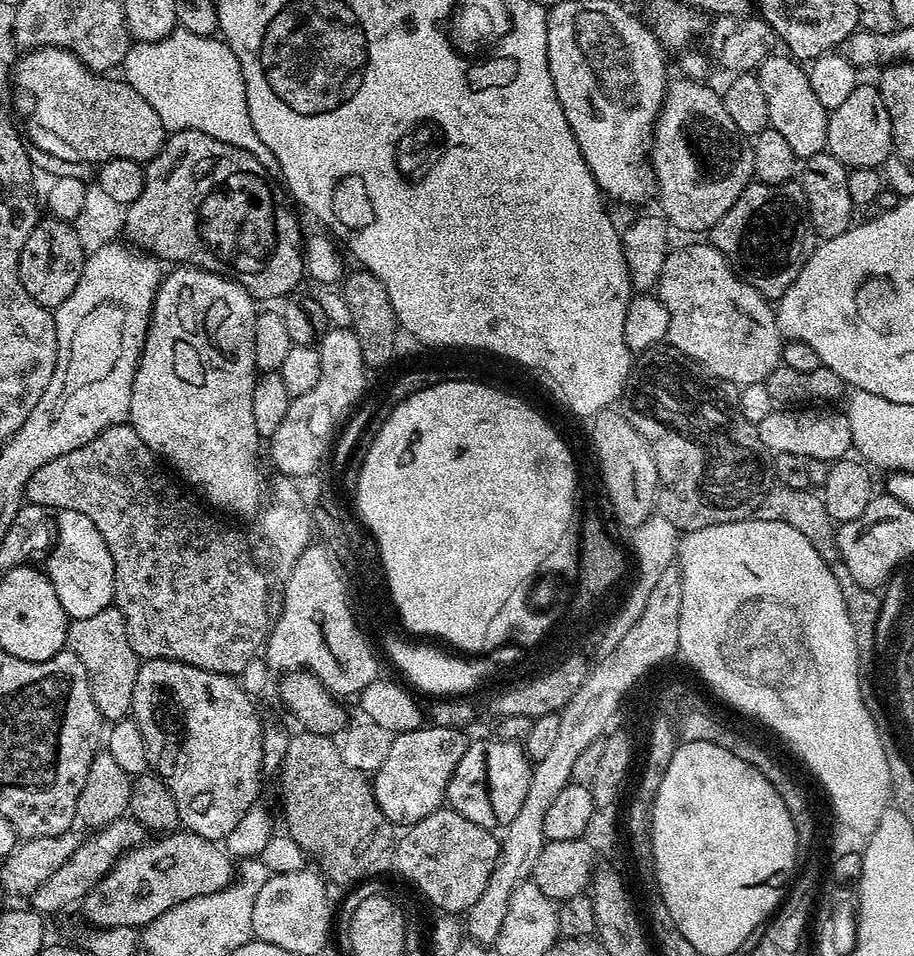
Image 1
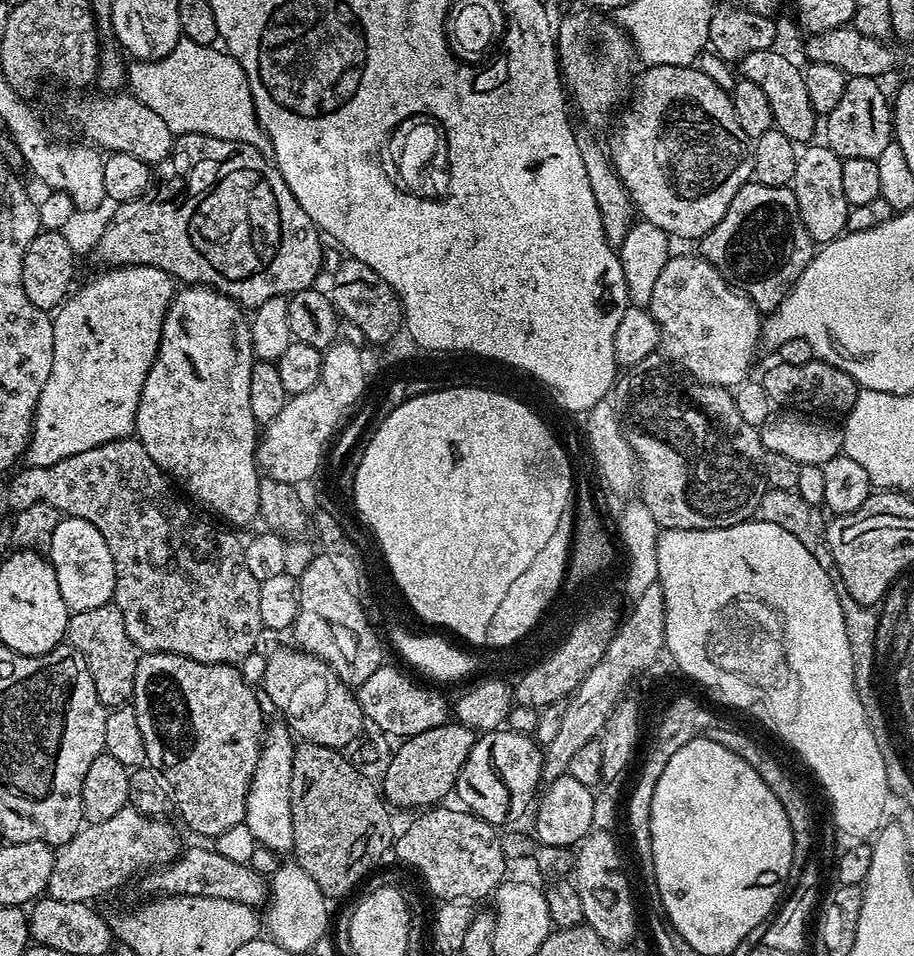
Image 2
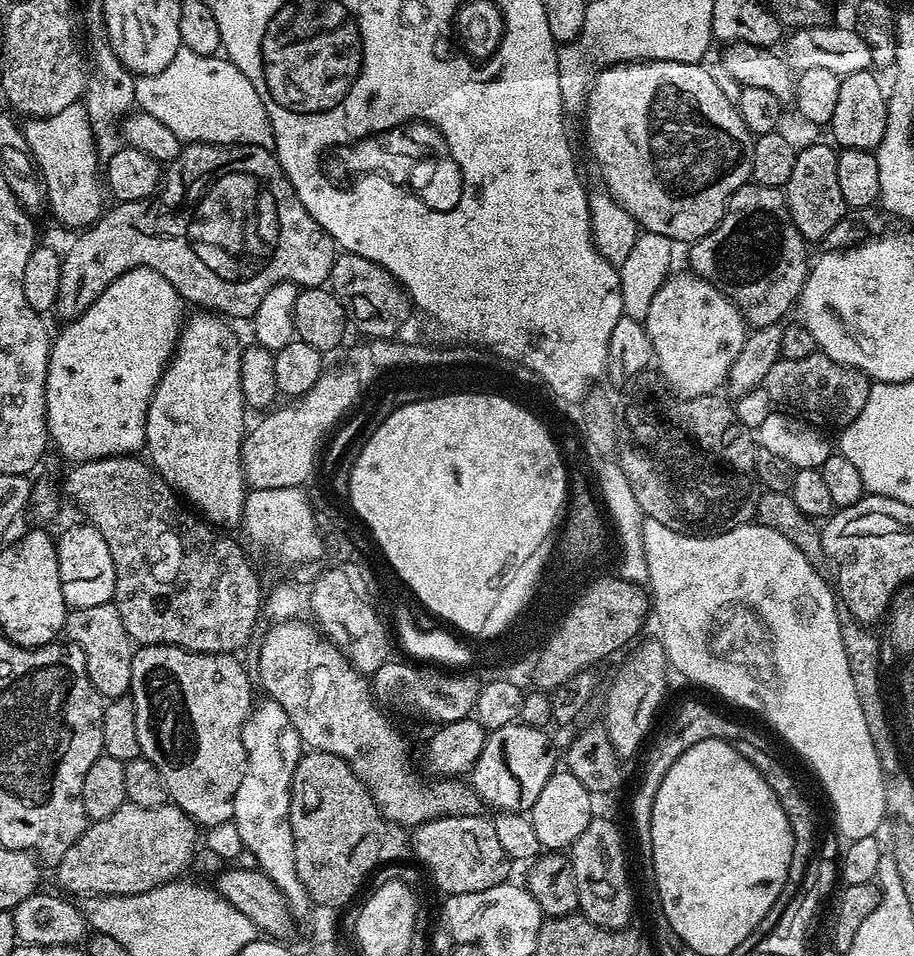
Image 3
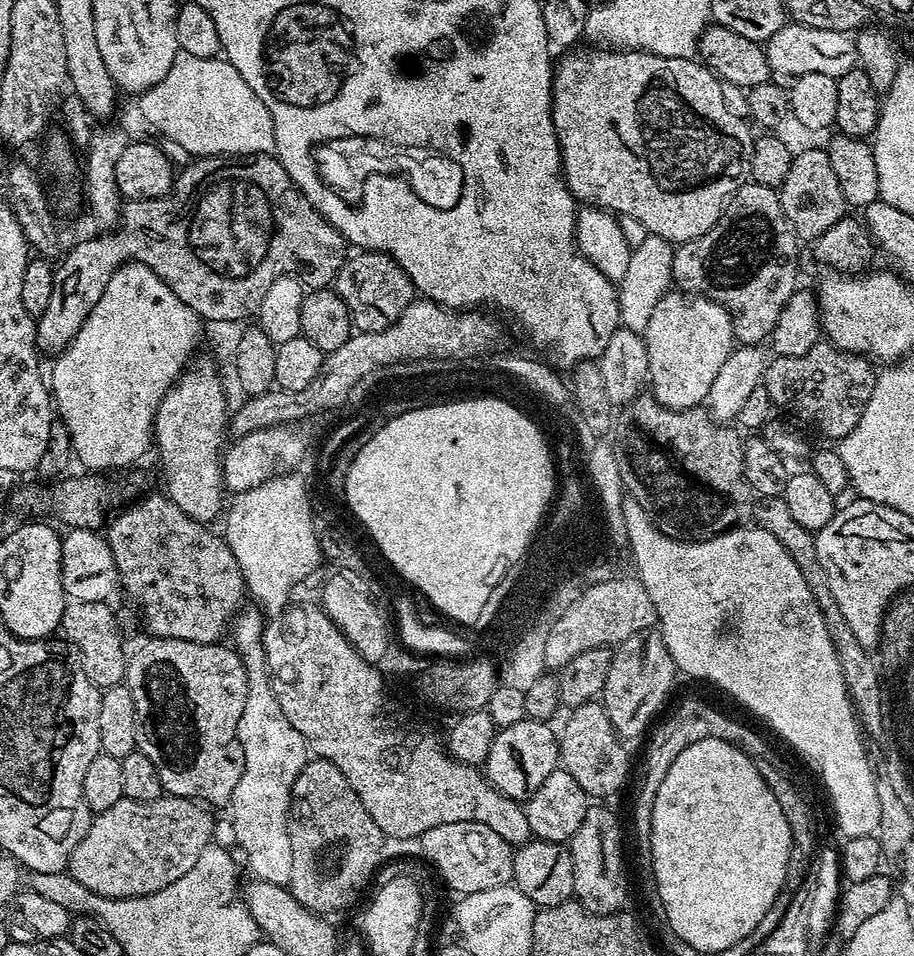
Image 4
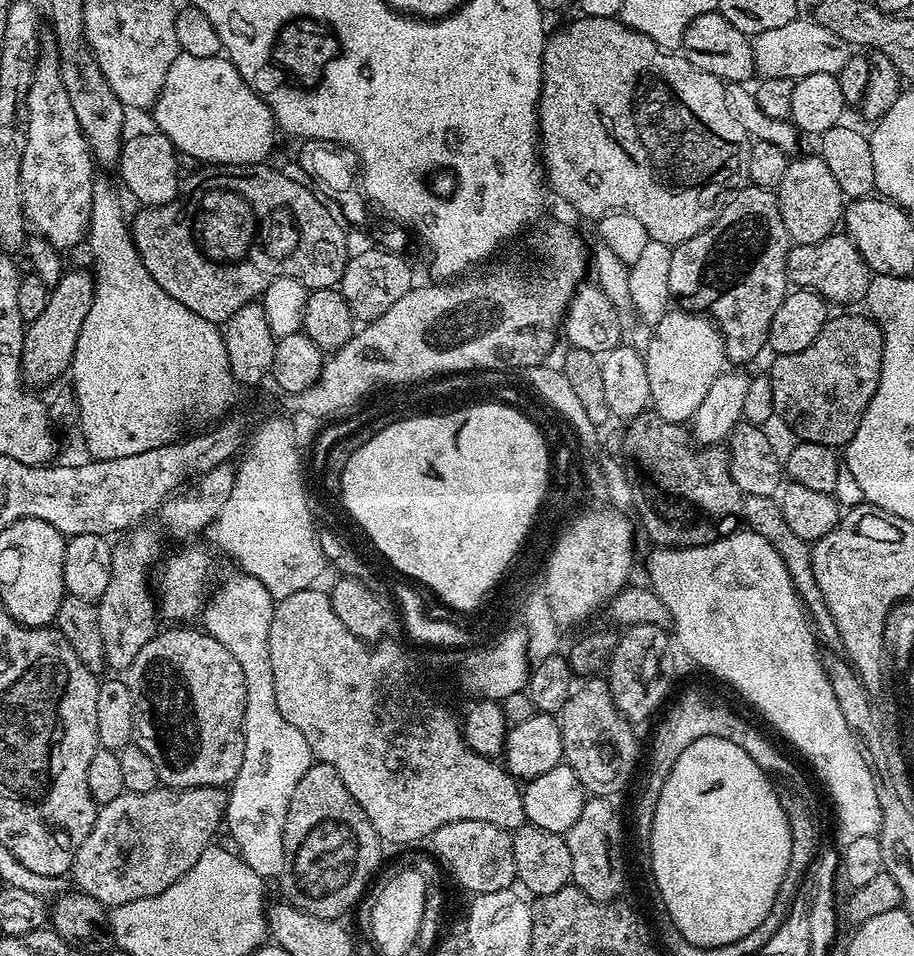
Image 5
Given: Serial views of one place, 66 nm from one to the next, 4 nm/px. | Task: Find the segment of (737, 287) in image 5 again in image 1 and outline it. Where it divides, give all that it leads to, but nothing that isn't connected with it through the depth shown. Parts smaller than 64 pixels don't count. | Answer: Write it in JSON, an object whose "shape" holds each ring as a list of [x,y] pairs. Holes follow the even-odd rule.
{"shape":[[[753,182],[711,228],[710,243],[728,259],[740,279],[754,286],[769,302],[775,302],[790,290],[790,282],[794,282],[802,266],[806,266],[818,237],[810,223],[806,198],[799,183]]]}

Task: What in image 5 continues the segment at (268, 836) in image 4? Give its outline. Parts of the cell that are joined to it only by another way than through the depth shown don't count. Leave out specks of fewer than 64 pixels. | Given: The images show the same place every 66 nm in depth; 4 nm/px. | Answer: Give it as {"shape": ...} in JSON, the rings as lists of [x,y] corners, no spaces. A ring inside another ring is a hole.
{"shape":[[[239,570],[232,573],[221,582],[220,585],[207,597],[202,613],[203,631],[213,636],[230,654],[238,666],[242,666],[242,674],[246,678],[246,710],[244,711],[244,749],[242,750],[242,766],[230,785],[228,792],[228,810],[226,813],[226,832],[232,835],[239,843],[241,851],[240,859],[254,870],[254,874],[265,878],[279,877],[284,865],[284,847],[282,846],[282,834],[286,826],[286,810],[290,810],[290,798],[294,798],[294,789],[298,782],[302,782],[302,774],[310,770],[314,757],[306,738],[286,718],[282,718],[282,710],[278,710],[278,698],[274,690],[274,670],[270,666],[270,622],[276,609],[275,603],[258,582],[250,574]]]}

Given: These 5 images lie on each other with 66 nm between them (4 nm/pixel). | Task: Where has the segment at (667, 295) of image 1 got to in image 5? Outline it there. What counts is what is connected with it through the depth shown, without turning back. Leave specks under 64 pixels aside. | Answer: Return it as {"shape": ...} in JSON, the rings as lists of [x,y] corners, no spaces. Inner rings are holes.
{"shape":[[[669,310],[664,313],[657,324],[651,325],[652,337],[648,340],[648,349],[643,349],[642,355],[646,368],[646,378],[649,379],[649,398],[656,415],[666,422],[684,424],[691,421],[692,415],[702,406],[702,398],[714,386],[714,378],[718,378],[726,364],[724,355],[724,340],[720,330],[707,316],[691,310]]]}

